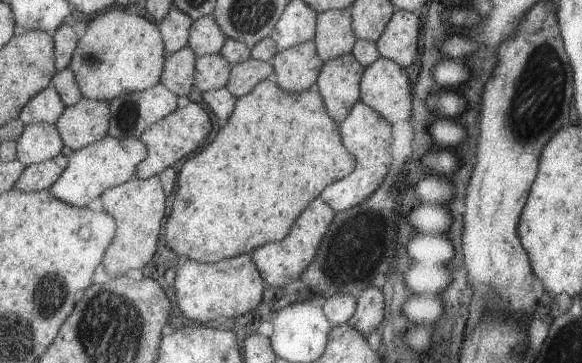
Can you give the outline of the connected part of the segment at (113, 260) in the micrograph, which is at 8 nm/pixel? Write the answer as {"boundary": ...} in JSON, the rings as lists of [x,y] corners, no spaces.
{"boundary":[[[133,175],[129,181],[101,193],[102,209],[111,215],[116,225],[115,235],[105,248],[101,260],[107,273],[123,275],[128,269],[141,269],[153,257],[159,241],[161,219],[165,215],[166,198],[158,175],[144,180]]]}

